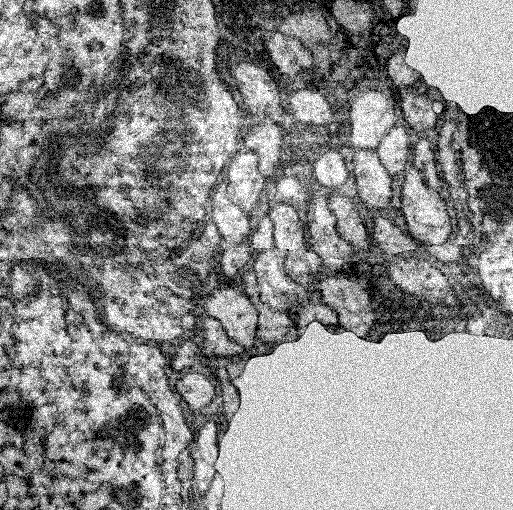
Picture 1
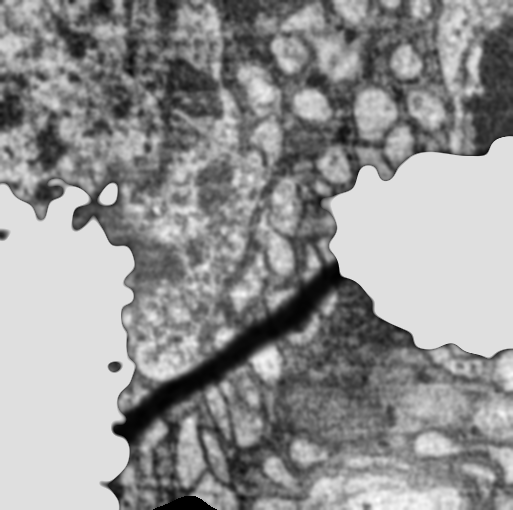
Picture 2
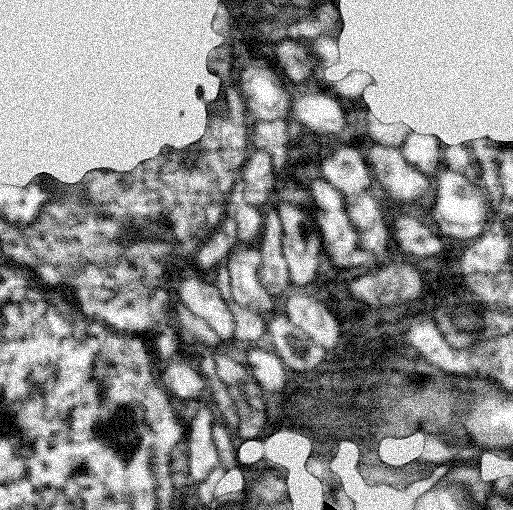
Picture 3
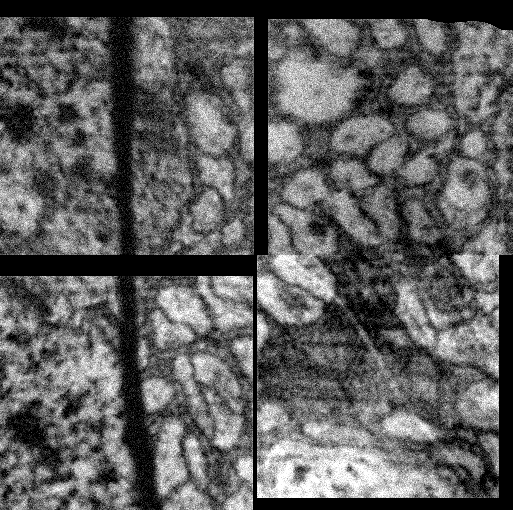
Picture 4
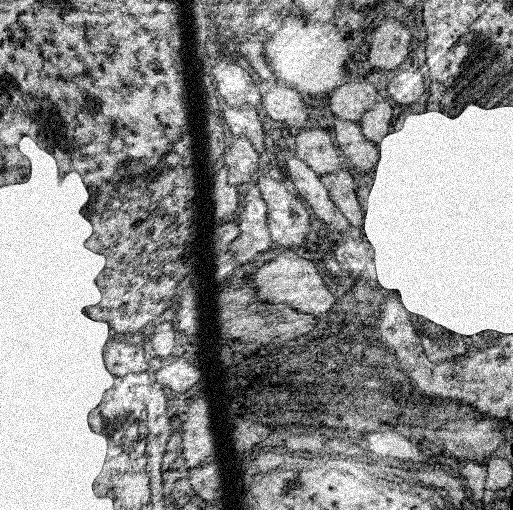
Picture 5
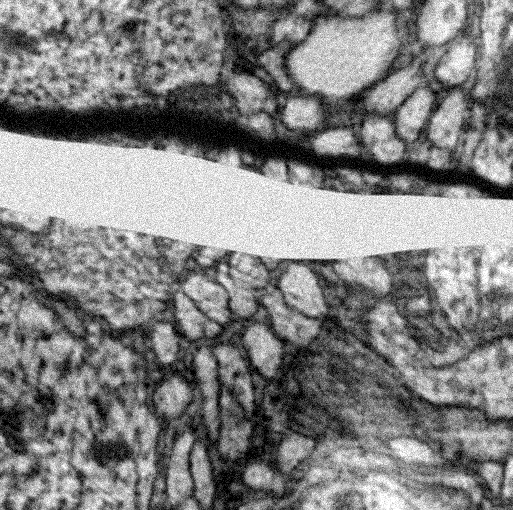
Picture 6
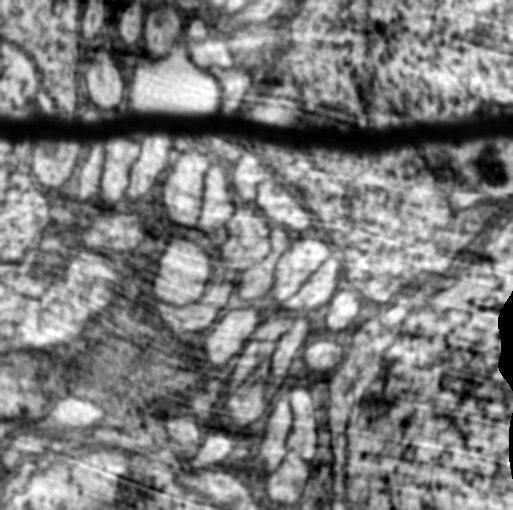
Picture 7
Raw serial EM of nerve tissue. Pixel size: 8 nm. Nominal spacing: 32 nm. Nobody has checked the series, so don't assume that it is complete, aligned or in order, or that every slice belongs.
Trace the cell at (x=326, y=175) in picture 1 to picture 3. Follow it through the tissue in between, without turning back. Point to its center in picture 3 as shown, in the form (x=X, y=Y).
(x=345, y=169)

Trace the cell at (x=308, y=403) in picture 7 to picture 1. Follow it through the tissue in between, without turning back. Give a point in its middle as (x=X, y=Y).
(x=208, y=459)

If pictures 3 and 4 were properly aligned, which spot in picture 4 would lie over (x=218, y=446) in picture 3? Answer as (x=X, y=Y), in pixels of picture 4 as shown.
(x=190, y=464)

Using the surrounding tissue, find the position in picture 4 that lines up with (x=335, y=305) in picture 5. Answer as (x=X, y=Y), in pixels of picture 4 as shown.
(x=337, y=286)

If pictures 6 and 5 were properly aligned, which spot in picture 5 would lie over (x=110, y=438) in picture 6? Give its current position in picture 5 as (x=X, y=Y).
(x=117, y=411)

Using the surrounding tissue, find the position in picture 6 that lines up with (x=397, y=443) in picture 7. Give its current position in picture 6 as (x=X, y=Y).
(x=86, y=492)

